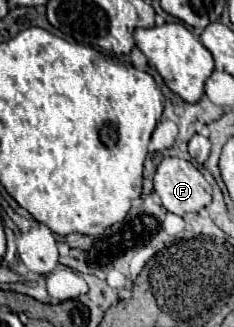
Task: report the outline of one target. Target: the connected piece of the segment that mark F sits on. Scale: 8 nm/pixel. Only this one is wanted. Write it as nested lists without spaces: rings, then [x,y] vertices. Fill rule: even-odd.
[[[163,158],[153,176],[153,186],[161,204],[177,216],[199,212],[211,202],[209,182],[191,162],[181,158]]]

